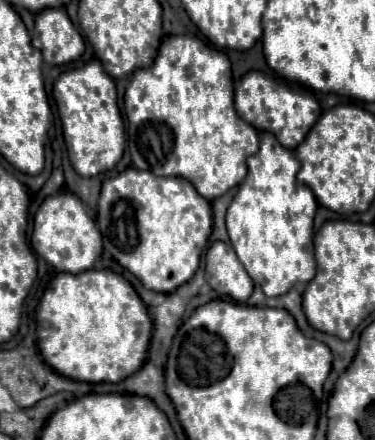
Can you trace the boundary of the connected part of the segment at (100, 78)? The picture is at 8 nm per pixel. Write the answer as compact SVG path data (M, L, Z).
M95 59L81 69L63 73L53 87L53 97L63 121L65 145L73 169L81 177L95 177L103 171L113 169L123 157L125 123L117 105L115 83L103 71L103 65Z

